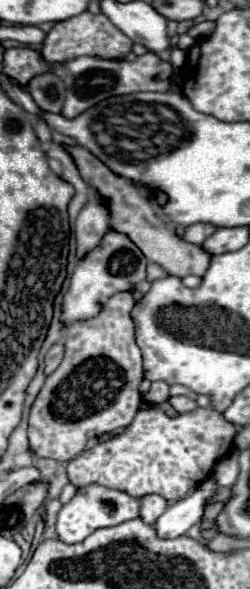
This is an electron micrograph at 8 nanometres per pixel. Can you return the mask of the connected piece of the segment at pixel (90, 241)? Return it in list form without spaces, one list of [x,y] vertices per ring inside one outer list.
[[[97,194],[89,200],[89,204],[81,210],[75,222],[77,234],[77,258],[83,260],[87,252],[99,246],[101,238],[109,232],[109,214],[105,214],[105,206],[101,206],[101,198]]]

